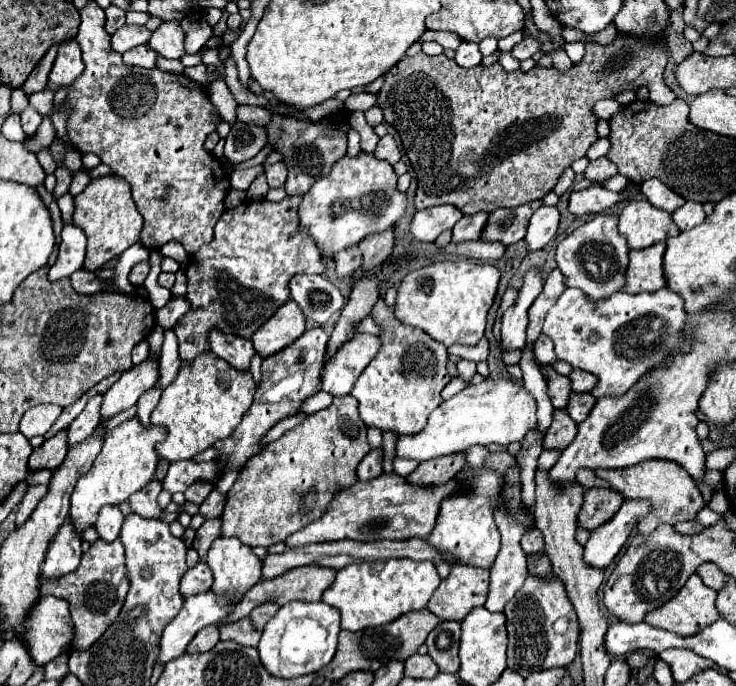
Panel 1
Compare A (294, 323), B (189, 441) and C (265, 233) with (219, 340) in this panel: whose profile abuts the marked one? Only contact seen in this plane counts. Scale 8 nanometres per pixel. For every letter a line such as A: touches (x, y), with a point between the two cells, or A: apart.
A: touches (253, 345)
B: touches (227, 362)
C: touches (225, 334)

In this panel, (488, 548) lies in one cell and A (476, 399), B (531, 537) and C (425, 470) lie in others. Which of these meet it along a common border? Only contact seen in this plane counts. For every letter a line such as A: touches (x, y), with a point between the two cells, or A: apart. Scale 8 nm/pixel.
A: touches (475, 446)
B: apart
C: touches (465, 464)

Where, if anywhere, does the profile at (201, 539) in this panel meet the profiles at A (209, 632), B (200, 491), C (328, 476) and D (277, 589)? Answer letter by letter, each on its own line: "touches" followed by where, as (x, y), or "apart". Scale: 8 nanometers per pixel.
A: apart
B: apart
C: touches (220, 526)
D: apart

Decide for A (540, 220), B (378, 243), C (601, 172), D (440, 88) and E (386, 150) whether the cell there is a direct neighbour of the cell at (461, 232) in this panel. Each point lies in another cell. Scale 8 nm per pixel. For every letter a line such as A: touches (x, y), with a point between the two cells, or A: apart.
A: apart
B: apart
C: apart
D: touches (474, 212)
E: apart

